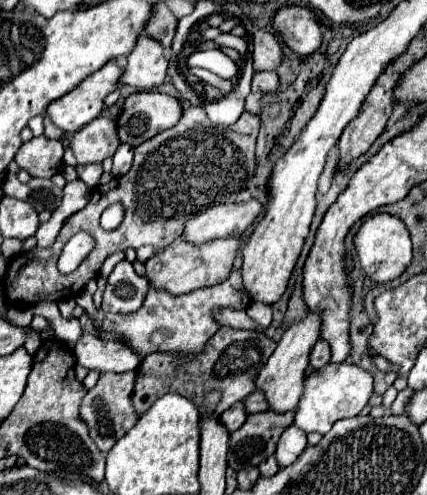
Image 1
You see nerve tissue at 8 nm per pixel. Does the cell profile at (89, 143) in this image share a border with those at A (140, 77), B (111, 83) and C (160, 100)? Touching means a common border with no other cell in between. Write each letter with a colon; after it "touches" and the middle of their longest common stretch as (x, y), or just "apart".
A: apart
B: touches (86, 124)
C: touches (117, 132)

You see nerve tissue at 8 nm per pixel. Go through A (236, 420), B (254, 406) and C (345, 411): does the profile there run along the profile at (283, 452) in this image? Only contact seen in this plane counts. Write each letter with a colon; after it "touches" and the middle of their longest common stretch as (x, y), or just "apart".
A: apart
B: apart
C: touches (300, 428)

